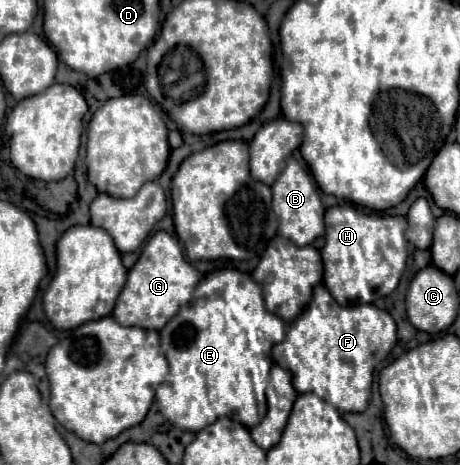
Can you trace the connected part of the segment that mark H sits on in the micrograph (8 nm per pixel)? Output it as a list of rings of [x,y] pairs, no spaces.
[[[352,204],[326,210],[326,244],[322,248],[324,286],[338,304],[362,304],[388,296],[406,268],[408,242],[404,238],[404,216],[372,214]]]

